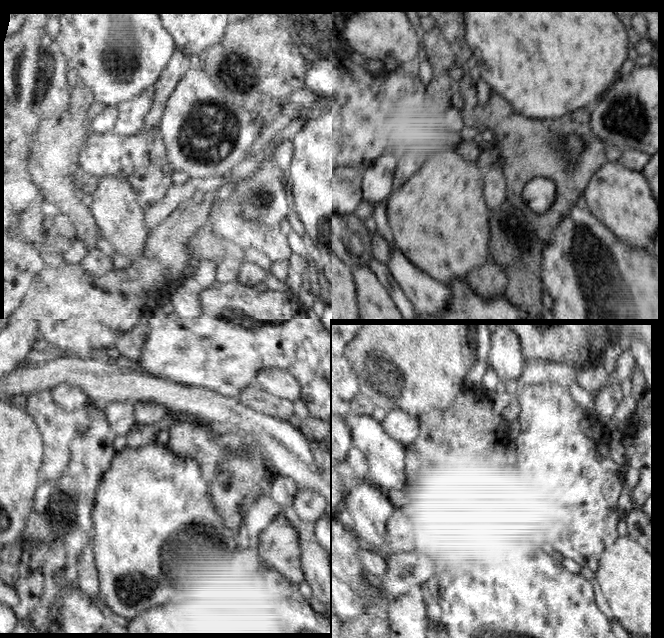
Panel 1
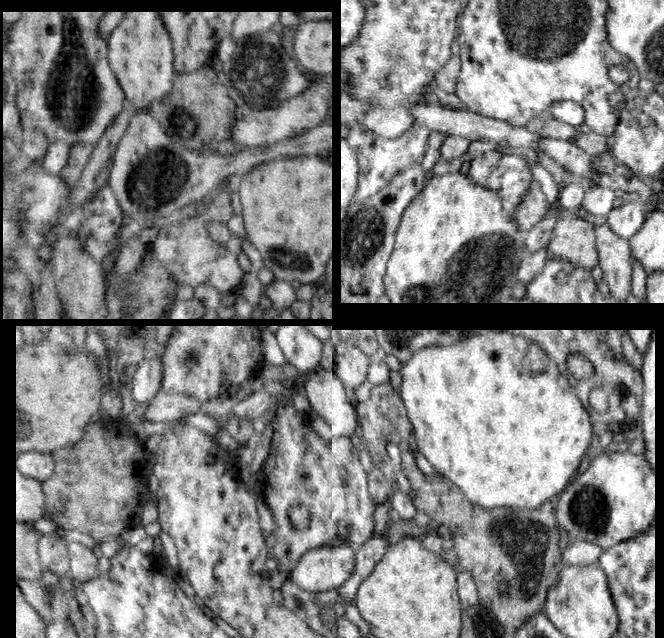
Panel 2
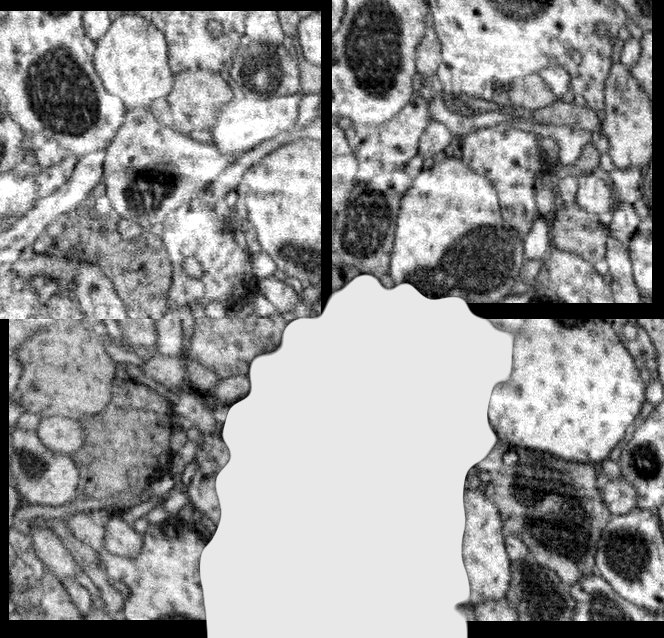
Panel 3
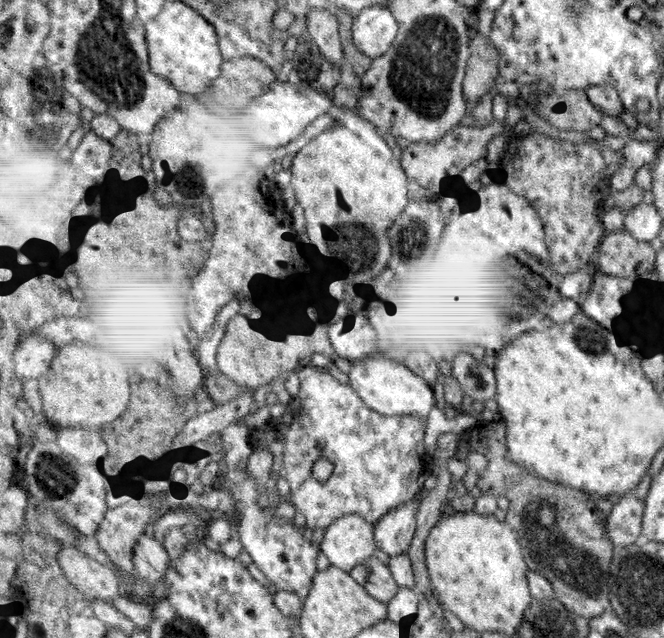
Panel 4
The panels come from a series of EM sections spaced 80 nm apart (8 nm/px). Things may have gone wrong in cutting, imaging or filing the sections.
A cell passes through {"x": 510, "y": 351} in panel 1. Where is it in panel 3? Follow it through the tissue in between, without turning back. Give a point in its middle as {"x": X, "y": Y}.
{"x": 171, "y": 336}

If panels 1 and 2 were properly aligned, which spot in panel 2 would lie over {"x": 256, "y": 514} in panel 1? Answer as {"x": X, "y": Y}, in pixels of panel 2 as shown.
{"x": 547, "y": 217}

